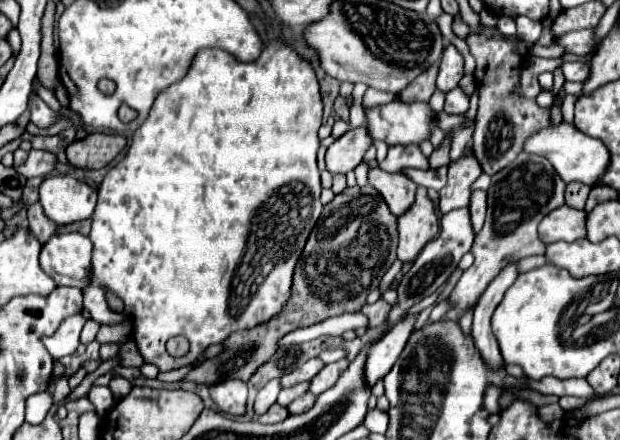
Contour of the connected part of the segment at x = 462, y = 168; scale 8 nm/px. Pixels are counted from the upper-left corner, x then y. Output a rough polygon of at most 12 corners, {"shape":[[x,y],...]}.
{"shape":[[476,156],[448,166],[440,212],[466,208],[472,184],[482,174]]}

